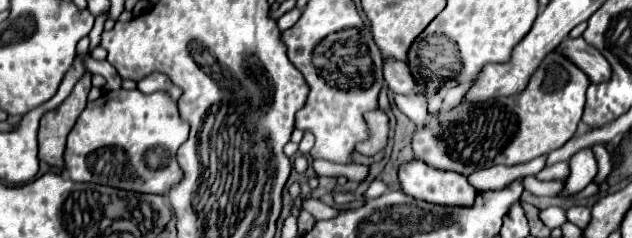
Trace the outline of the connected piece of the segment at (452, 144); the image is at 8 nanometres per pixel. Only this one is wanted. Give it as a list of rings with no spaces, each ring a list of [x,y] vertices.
[[[550,52],[532,74],[528,86],[516,96],[500,96],[494,102],[468,106],[460,102],[450,116],[436,116],[436,126],[420,126],[412,134],[416,158],[442,170],[454,170],[470,176],[478,168],[496,164],[516,166],[564,146],[578,130],[588,76],[564,56]]]

